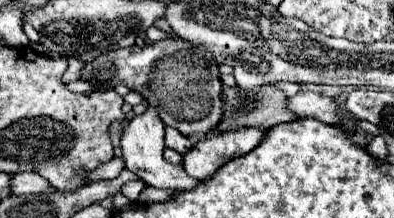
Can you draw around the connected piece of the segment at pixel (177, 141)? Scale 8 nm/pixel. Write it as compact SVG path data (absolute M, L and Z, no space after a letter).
M166 126L166 146L172 148L172 150L176 150L176 152L182 154L182 156L192 148L190 140L188 140L184 134L180 134L178 130L168 128L168 126Z

